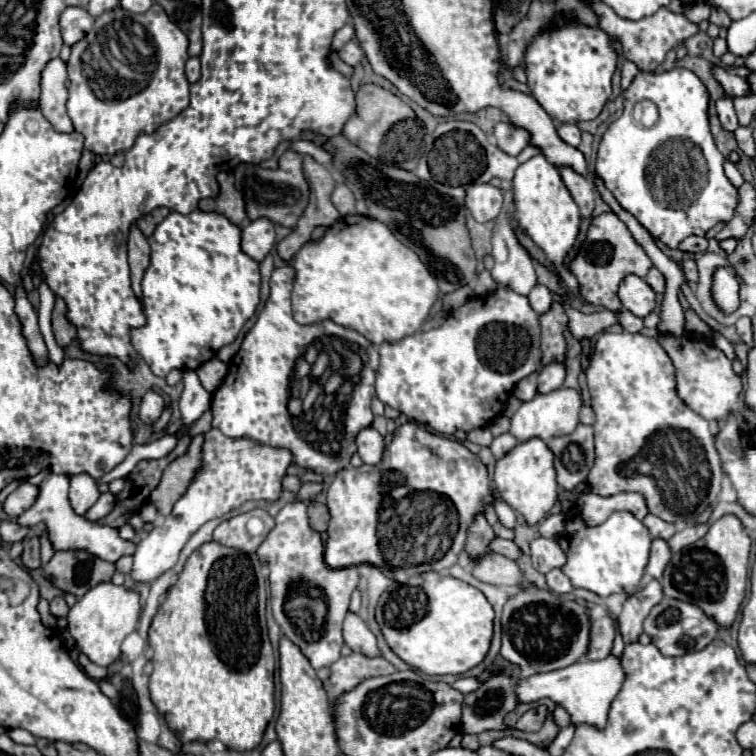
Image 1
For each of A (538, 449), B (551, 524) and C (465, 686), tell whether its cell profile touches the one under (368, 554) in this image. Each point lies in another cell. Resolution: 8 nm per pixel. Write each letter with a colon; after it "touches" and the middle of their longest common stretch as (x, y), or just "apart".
A: touches (493, 487)
B: apart
C: apart

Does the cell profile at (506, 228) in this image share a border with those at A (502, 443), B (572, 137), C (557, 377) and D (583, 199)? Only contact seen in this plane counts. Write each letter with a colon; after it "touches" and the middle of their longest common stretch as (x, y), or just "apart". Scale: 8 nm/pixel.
A: apart
B: apart
C: apart
D: apart

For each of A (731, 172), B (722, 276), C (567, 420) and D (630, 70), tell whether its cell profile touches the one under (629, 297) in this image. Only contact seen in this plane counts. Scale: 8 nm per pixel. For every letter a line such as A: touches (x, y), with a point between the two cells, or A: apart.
A: apart
B: apart
C: apart
D: apart

